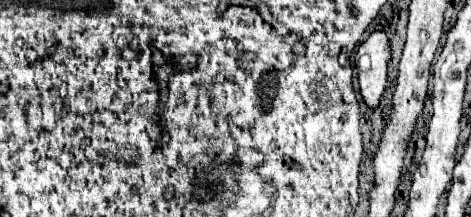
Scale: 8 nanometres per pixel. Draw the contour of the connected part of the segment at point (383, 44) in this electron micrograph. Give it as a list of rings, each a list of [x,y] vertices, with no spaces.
[[[372,31],[358,47],[354,63],[358,69],[360,93],[368,107],[376,107],[386,89],[386,65],[390,59],[390,39],[386,31]]]

